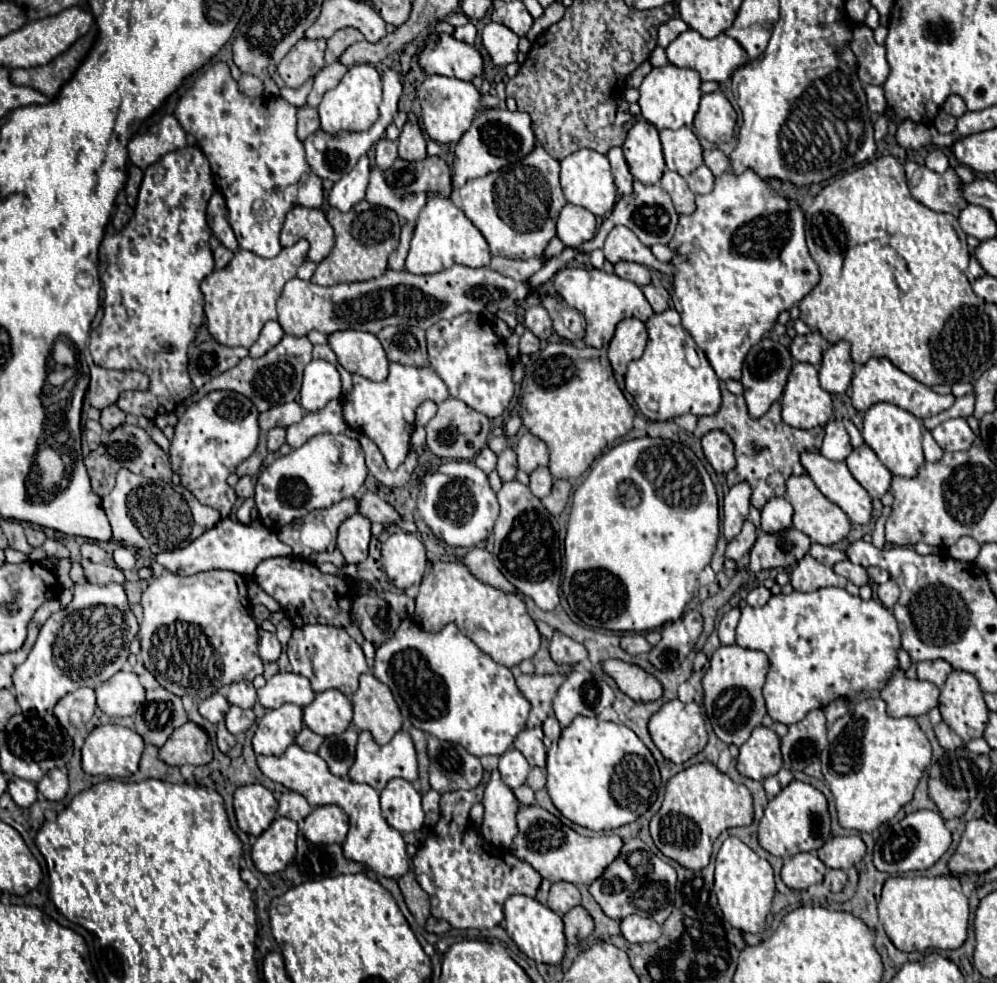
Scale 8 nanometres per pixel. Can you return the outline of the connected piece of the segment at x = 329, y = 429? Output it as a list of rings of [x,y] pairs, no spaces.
[[[333,399],[327,407],[315,413],[307,413],[299,423],[287,427],[287,443],[301,447],[313,435],[319,433],[345,433],[347,423],[343,419],[343,407],[339,399]]]

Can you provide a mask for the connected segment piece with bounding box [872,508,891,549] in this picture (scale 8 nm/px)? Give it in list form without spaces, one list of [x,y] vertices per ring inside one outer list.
[[[883,508],[882,514],[875,523],[875,528],[872,532],[872,544],[879,549],[883,549],[885,539],[885,521],[891,514],[891,508]]]

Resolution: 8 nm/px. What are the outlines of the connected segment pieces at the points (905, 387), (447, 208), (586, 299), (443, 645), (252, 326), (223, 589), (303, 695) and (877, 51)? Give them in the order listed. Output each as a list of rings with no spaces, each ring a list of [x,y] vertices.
[[[869,359],[865,365],[857,367],[851,389],[853,389],[851,401],[857,411],[867,411],[871,405],[885,401],[885,403],[893,403],[893,405],[913,413],[917,419],[933,417],[933,415],[949,409],[955,401],[953,395],[937,395],[935,391],[931,391],[931,387],[915,381],[913,377],[909,377],[907,373],[897,369],[889,359]]]
[[[431,195],[417,219],[405,269],[415,275],[427,275],[447,269],[453,263],[467,267],[485,267],[489,265],[489,259],[491,259],[489,245],[481,231],[467,219],[467,215],[449,197]]]
[[[563,267],[553,279],[553,287],[569,307],[575,307],[585,317],[587,335],[583,341],[585,341],[585,345],[591,345],[591,347],[609,345],[619,321],[623,321],[627,317],[637,317],[641,321],[647,321],[653,315],[653,309],[651,309],[649,301],[645,299],[639,285],[635,285],[627,279],[621,279],[617,275],[609,275],[601,269],[587,271],[583,267],[579,267],[579,269]]]
[[[403,619],[395,635],[375,649],[373,675],[391,689],[401,713],[407,711],[409,721],[417,729],[431,733],[437,739],[459,743],[475,757],[503,755],[513,745],[519,731],[525,729],[531,709],[531,703],[515,685],[511,669],[495,663],[469,637],[465,637],[455,623],[445,625],[437,633],[427,633],[419,629],[413,619]]]
[[[299,239],[295,245],[281,249],[273,259],[263,259],[251,251],[237,251],[225,269],[213,271],[203,279],[201,291],[205,295],[205,315],[211,335],[223,345],[251,347],[265,321],[277,319],[275,303],[283,291],[283,285],[295,277],[299,265],[307,259],[309,243]]]
[[[163,571],[141,597],[141,657],[151,675],[173,695],[207,699],[219,687],[251,681],[263,673],[257,653],[259,627],[251,617],[247,583],[233,571],[205,571],[189,577]]]
[[[277,673],[265,683],[265,687],[257,689],[257,697],[267,709],[279,709],[283,703],[307,707],[311,699],[315,699],[315,691],[311,689],[309,679],[303,675]]]
[[[857,25],[853,29],[851,51],[857,57],[857,75],[863,85],[883,85],[889,75],[889,63],[885,57],[885,47],[877,45],[873,31],[867,25]]]

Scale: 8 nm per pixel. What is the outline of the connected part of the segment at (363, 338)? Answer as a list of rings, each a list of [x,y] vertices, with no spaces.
[[[335,331],[327,335],[327,343],[337,363],[349,373],[363,375],[371,381],[383,381],[387,377],[389,361],[375,335],[365,331]]]

